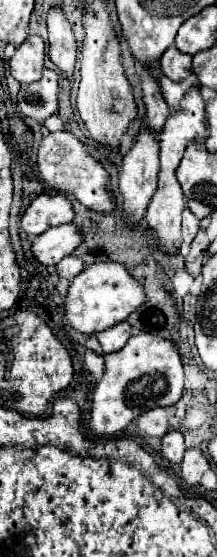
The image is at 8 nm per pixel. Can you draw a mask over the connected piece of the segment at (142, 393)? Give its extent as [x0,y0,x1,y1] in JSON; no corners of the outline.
[89,333,183,435]

